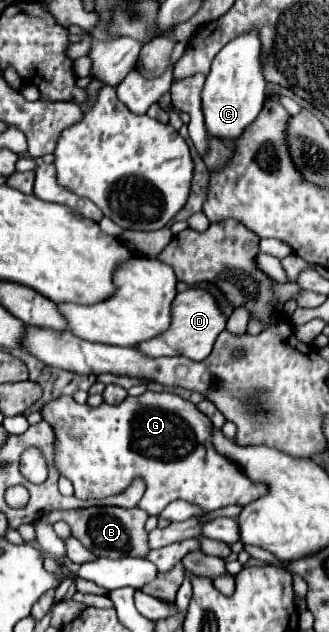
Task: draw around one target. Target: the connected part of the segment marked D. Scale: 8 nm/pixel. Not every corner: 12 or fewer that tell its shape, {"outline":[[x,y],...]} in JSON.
{"outline":[[205,288],[173,302],[171,328],[137,348],[205,360],[227,316]]}

